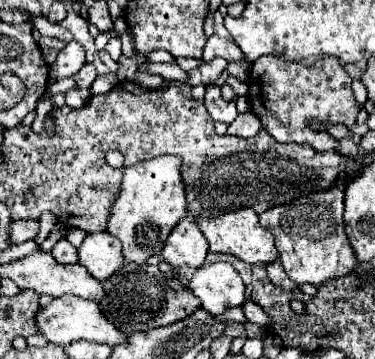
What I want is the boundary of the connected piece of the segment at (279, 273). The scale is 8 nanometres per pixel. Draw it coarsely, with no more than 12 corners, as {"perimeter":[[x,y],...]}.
{"perimeter":[[281,262],[265,266],[269,280],[285,290],[295,290],[297,284],[285,274]]}

